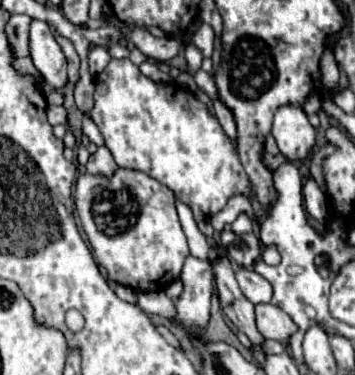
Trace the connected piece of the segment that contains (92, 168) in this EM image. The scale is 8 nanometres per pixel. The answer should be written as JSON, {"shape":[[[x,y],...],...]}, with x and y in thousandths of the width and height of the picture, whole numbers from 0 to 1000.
{"shape":[[[276,392],[276,403],[270,403],[265,413],[254,413],[254,424],[248,424],[248,435],[242,435],[242,451],[248,451],[248,461],[259,461],[259,467],[310,472],[310,467],[332,451],[332,440],[327,440],[315,408],[310,408],[299,392]]]}

